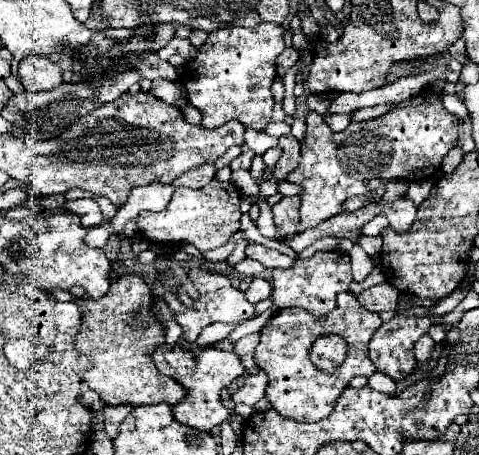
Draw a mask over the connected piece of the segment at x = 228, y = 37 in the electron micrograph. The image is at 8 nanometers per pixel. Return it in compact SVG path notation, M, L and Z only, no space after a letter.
M260 23L254 29L222 27L208 33L198 55L182 69L188 101L202 113L200 125L214 129L236 119L246 127L262 131L270 123L274 107L270 93L276 77L274 61L284 49L284 29L276 23Z

